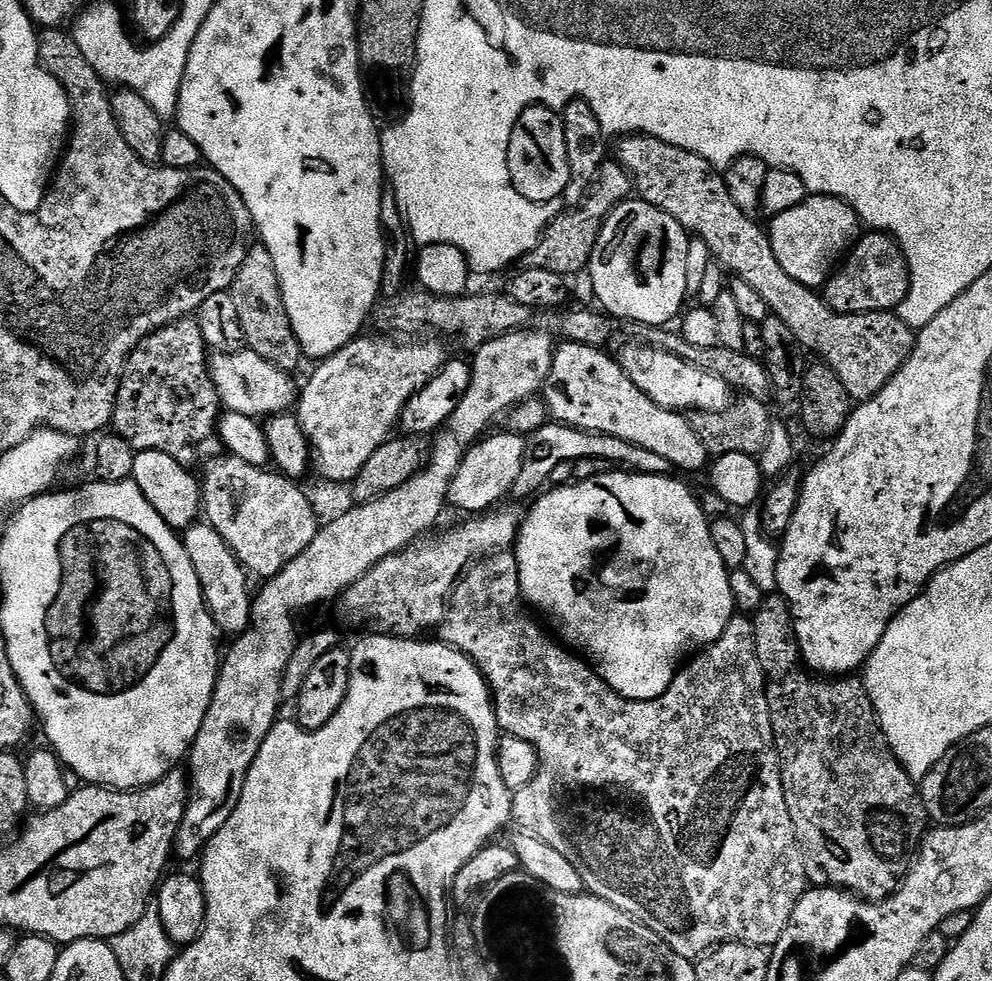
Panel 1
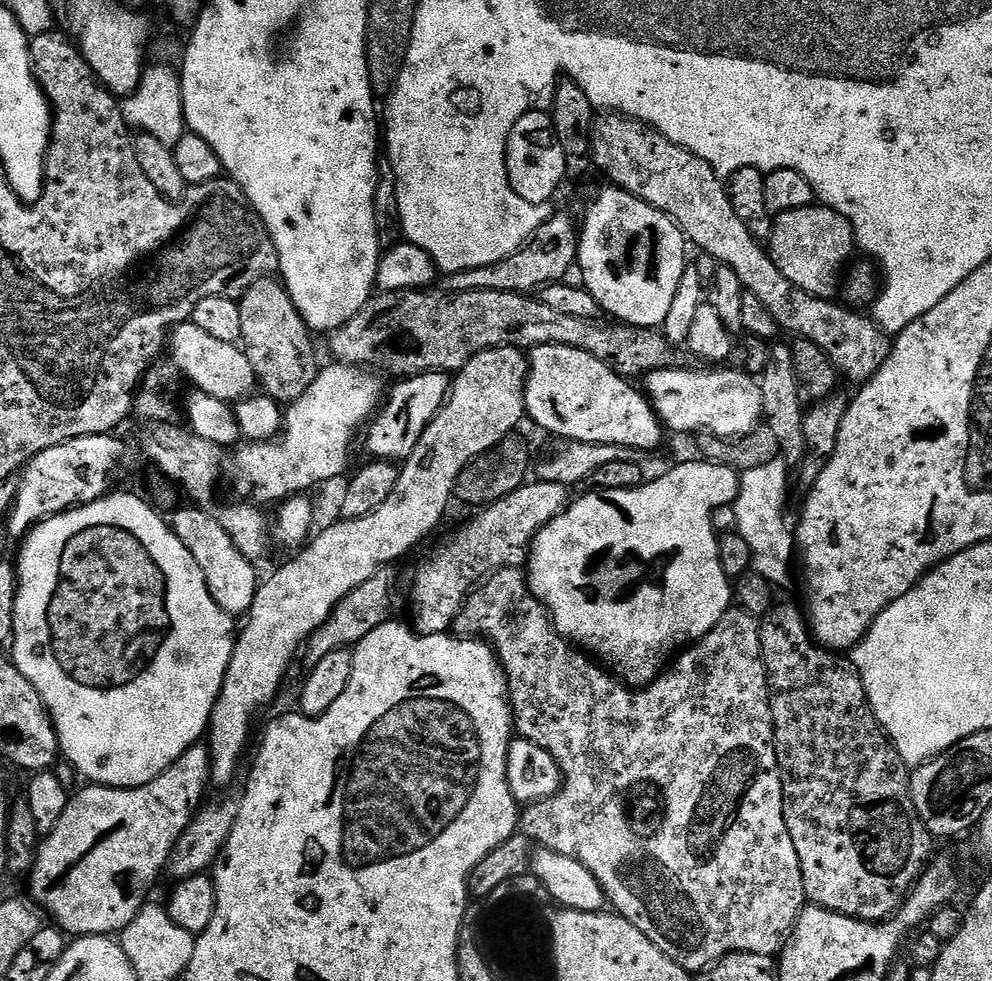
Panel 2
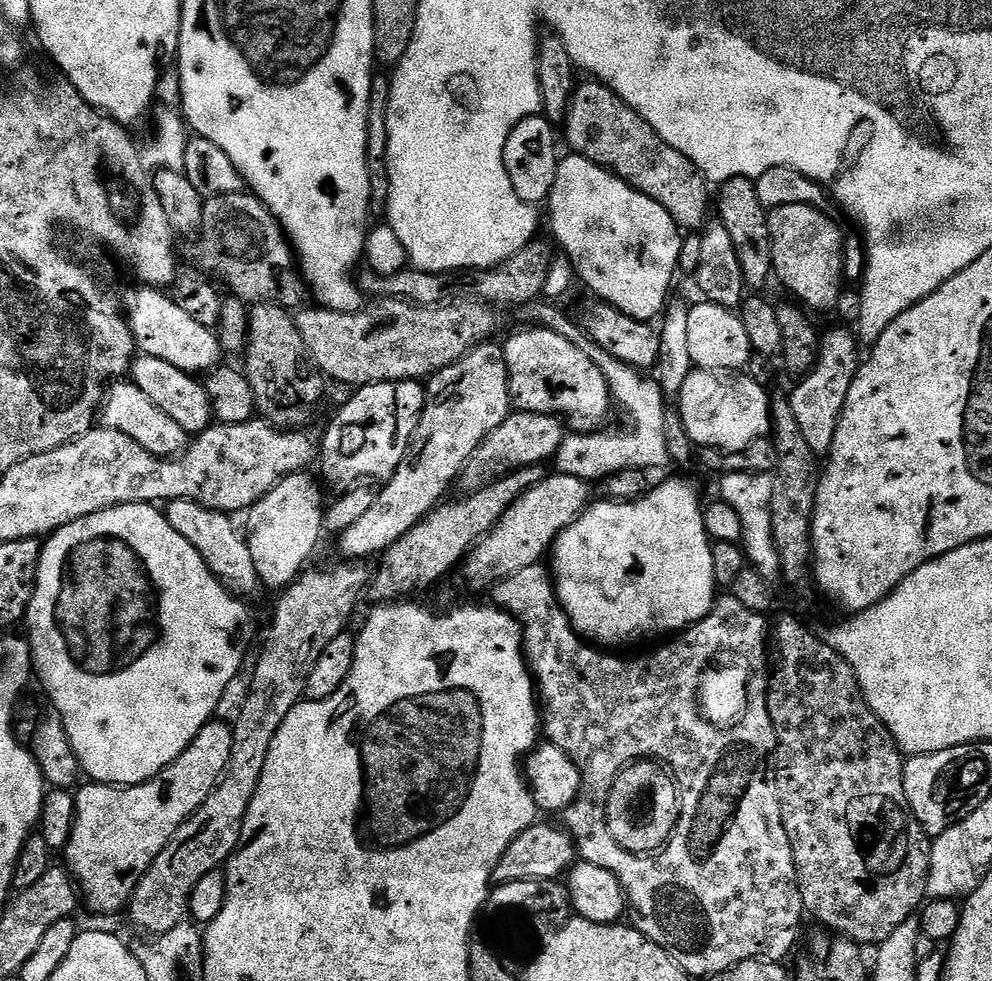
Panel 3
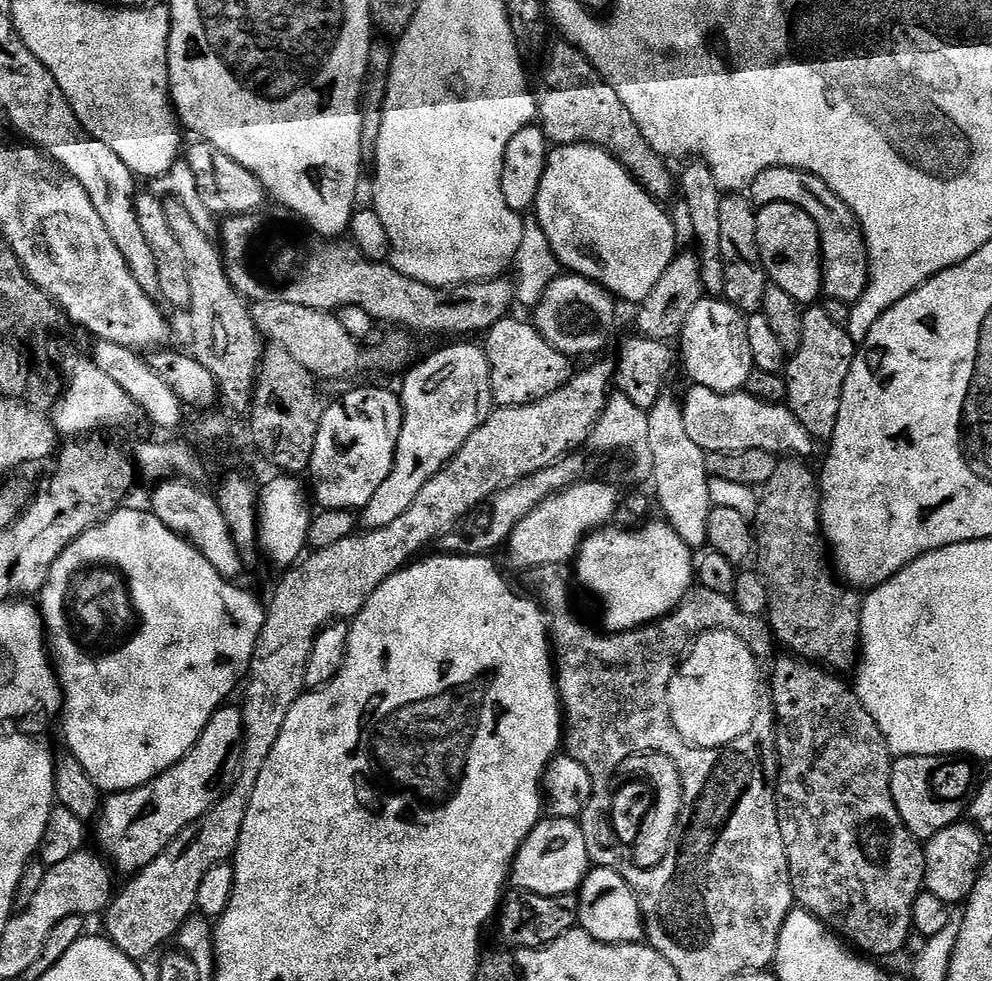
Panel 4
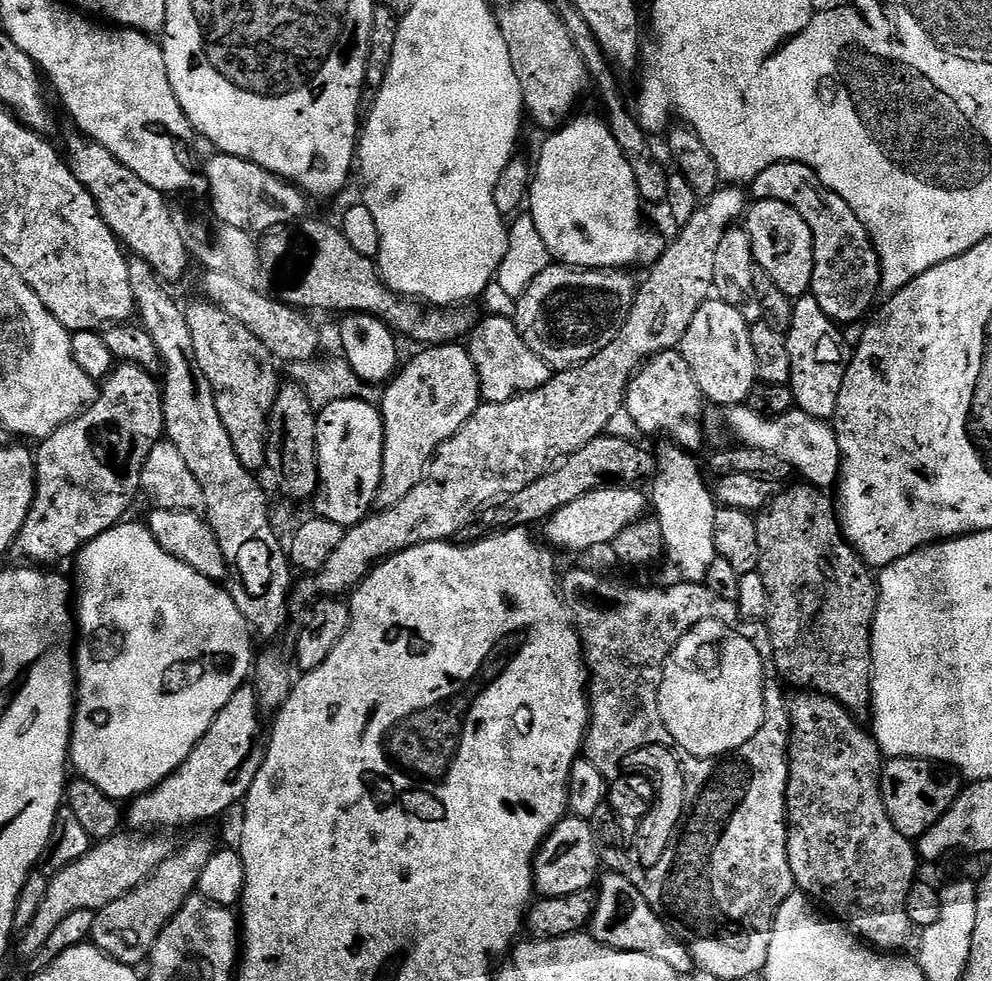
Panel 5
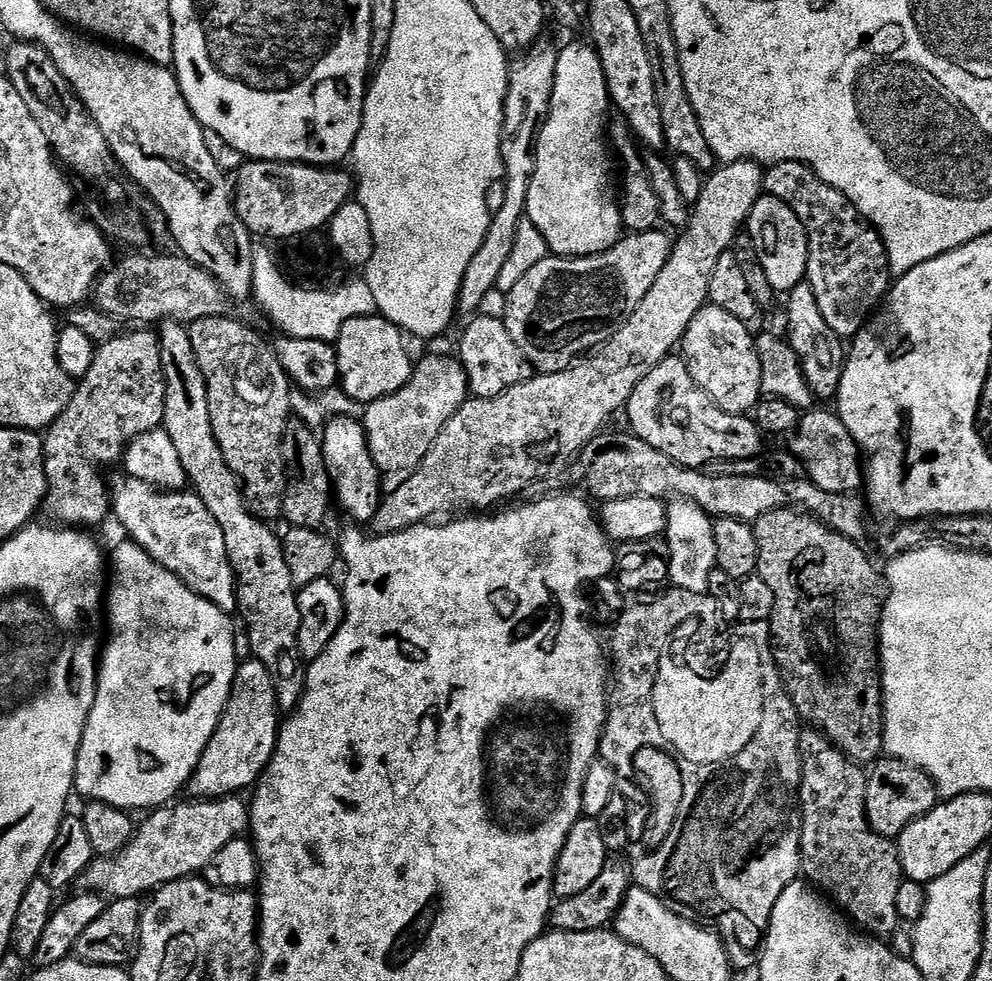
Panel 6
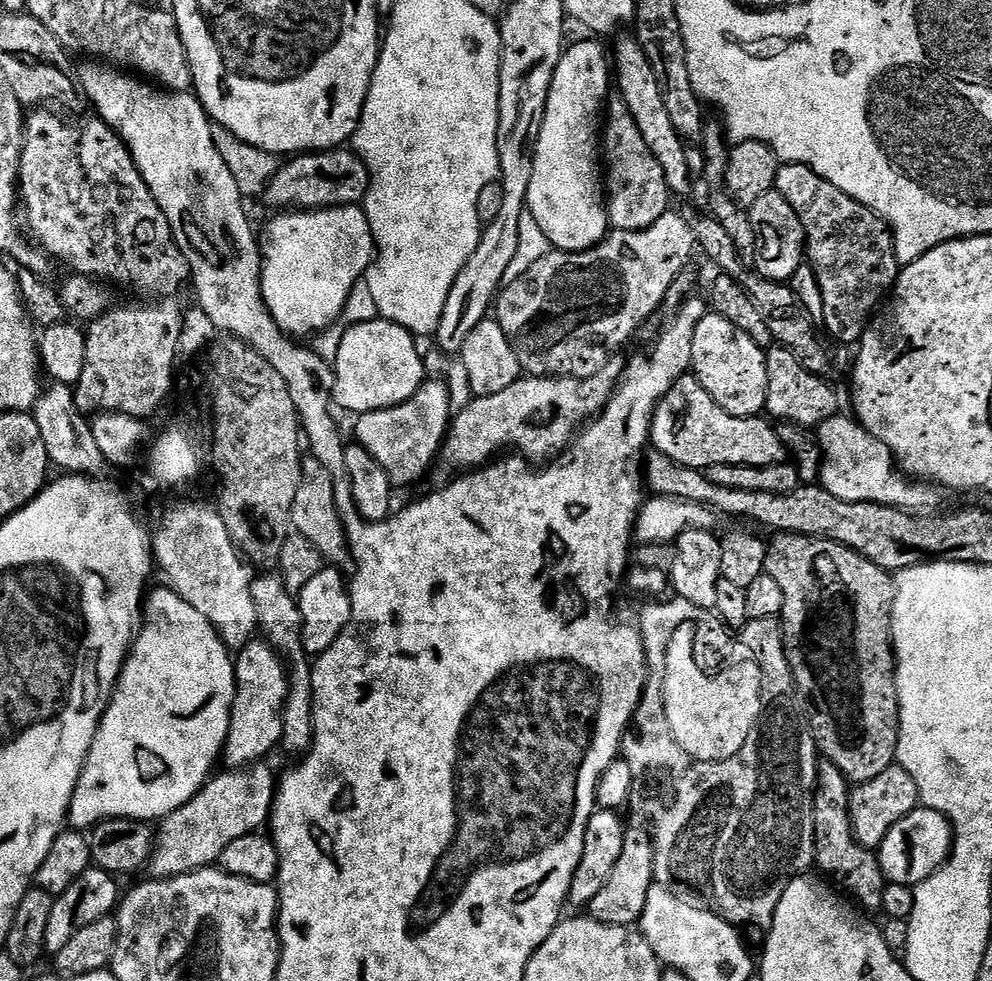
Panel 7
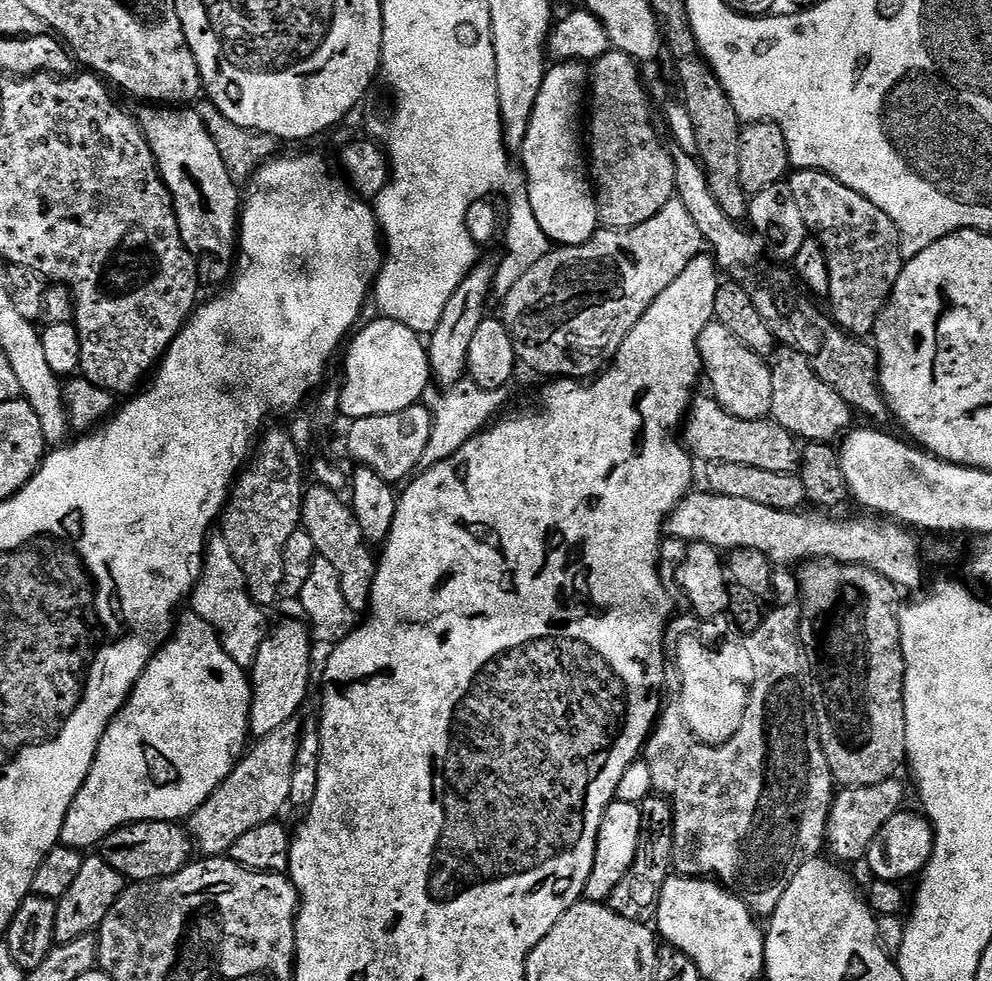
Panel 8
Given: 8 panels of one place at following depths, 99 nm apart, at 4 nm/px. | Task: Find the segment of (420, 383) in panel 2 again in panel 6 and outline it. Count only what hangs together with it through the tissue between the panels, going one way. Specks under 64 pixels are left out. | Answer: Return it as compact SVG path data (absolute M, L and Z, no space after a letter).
M355 415L335 417L322 429L322 443L335 503L344 507L346 515L356 519L353 521L370 522L380 505L382 489L363 423Z

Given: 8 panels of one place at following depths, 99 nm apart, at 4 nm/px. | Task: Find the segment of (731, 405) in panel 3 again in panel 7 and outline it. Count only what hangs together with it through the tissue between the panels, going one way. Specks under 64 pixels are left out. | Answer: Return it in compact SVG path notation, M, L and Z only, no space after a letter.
M843 414L831 416L829 420L822 422L818 429L820 449L824 452L819 483L824 489L830 494L834 494L834 498L842 498L842 502L874 502L909 510L935 509L939 505L936 504L940 500L939 494L936 493L939 491L931 483L917 482L915 479L905 476L900 471L888 446L864 429L859 420L851 415L848 416L843 416Z

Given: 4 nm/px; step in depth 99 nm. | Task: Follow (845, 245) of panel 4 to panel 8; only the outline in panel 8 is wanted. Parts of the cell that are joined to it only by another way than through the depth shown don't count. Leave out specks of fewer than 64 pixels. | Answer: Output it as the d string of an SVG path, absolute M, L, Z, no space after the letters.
M798 168L787 177L786 183L788 192L794 194L794 202L802 213L802 222L814 239L824 247L826 266L830 270L830 290L826 300L827 303L832 303L832 319L849 336L871 337L878 314L888 305L906 263L906 257L900 253L900 235L894 222L885 212L878 210L878 206L874 206L870 198L858 194L858 190L850 190L850 186L842 186L838 178L825 172L813 168Z

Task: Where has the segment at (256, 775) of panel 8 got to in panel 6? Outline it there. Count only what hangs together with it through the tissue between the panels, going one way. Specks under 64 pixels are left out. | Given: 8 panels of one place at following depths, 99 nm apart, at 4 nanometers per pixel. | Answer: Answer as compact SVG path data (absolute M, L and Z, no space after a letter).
M233 794L219 798L188 798L185 804L172 802L149 811L144 821L139 821L132 841L118 854L113 856L96 856L90 867L80 875L78 884L81 889L98 892L109 901L135 900L147 897L163 884L175 880L187 880L203 873L204 867L226 846L226 842L241 839L250 828L250 804L243 795Z

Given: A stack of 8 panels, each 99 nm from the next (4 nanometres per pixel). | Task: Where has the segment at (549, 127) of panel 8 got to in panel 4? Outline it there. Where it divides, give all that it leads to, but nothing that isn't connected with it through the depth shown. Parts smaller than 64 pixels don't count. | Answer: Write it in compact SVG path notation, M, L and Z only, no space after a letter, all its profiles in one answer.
M562 144L549 151L534 217L569 273L593 280L621 301L642 302L678 255L671 215L660 208L606 149Z

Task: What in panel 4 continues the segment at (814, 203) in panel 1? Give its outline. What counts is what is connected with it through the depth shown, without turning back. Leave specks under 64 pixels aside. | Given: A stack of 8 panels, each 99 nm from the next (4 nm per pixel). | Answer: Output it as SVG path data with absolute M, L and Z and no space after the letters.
M778 202L759 209L756 213L756 221L758 222L758 250L769 281L778 285L782 290L786 290L786 294L790 294L790 298L794 298L802 306L815 305L819 301L816 299L821 299L824 291L824 265L820 235L818 226L814 226L814 218L810 218L810 214L806 214L806 210L802 210L798 206Z

